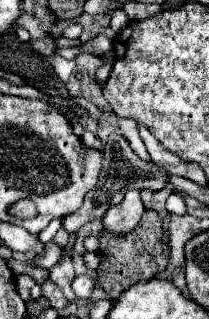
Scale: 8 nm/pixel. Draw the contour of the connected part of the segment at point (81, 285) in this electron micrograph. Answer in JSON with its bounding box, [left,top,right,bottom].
[73,276,95,300]

